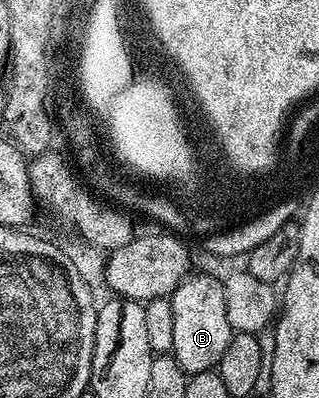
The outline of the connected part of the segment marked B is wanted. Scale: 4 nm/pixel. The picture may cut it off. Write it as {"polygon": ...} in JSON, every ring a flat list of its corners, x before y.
{"polygon":[[192,272,180,281,170,295,173,307,173,347,171,353,186,373,209,373,218,366,225,347,233,336,228,316,225,315,223,281,207,273]]}

